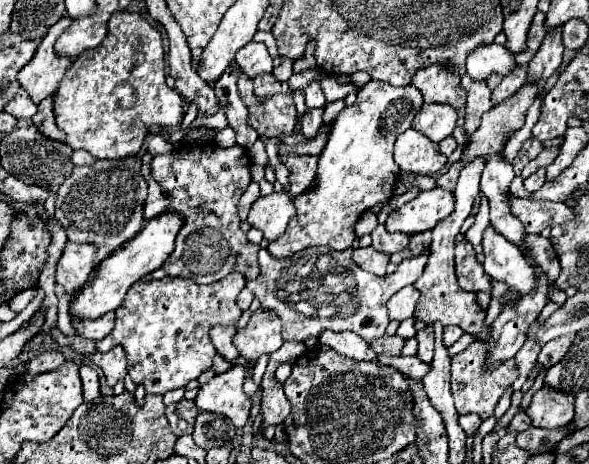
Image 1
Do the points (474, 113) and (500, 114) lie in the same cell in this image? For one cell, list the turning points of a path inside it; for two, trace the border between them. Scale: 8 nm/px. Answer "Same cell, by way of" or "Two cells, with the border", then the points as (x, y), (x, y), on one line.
Two cells, with the border (467, 143), (470, 142), (476, 130), (480, 127), (483, 115), (495, 105)

